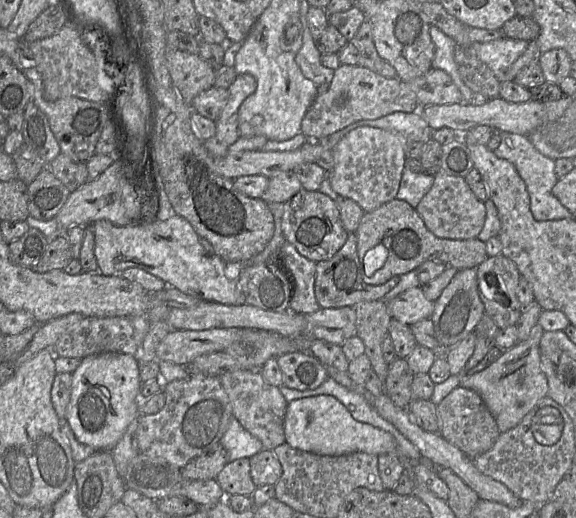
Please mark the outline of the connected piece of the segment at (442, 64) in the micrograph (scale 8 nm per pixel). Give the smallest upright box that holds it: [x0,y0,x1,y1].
[430,25,473,104]

